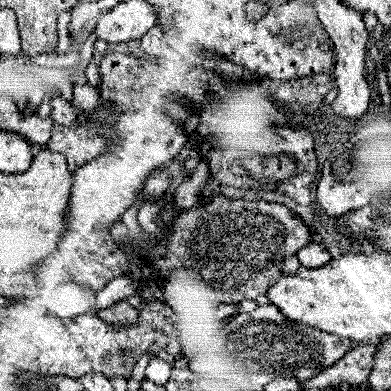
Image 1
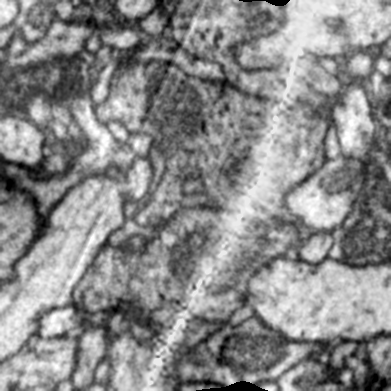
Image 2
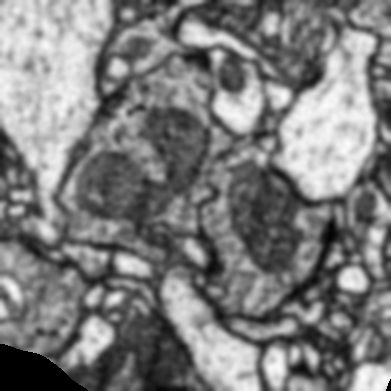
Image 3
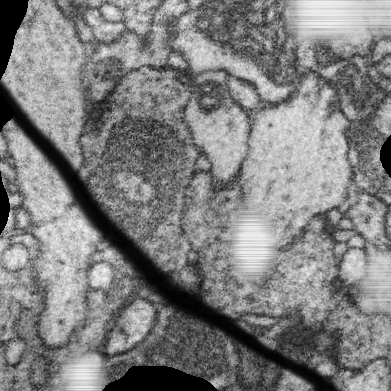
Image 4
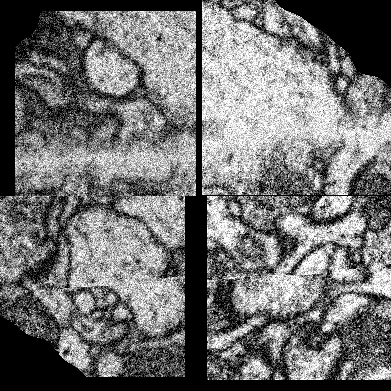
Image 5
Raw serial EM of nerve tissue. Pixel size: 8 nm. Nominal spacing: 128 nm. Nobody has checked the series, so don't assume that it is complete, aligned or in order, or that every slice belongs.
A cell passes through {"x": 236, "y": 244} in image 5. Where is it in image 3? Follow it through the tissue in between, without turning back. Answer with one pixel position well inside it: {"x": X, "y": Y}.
{"x": 238, "y": 103}

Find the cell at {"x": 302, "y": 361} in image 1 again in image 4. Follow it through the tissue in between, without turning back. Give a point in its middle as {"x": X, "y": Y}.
{"x": 369, "y": 214}

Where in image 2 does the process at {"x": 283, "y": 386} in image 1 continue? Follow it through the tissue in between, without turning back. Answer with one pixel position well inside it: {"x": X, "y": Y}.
{"x": 304, "y": 377}

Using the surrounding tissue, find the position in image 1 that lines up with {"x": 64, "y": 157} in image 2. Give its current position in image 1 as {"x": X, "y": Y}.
{"x": 62, "y": 161}

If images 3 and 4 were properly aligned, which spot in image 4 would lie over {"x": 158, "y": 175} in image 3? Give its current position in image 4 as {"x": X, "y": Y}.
{"x": 141, "y": 195}

